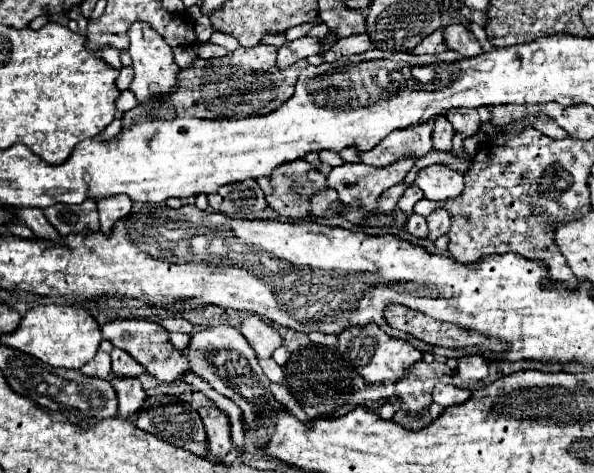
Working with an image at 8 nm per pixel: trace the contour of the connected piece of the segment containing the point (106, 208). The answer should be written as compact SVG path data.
M124 195L106 197L106 199L98 199L96 207L98 207L98 215L100 215L100 229L104 229L104 233L108 235L110 229L114 227L114 223L130 213L132 201L128 201L128 197L124 197Z

